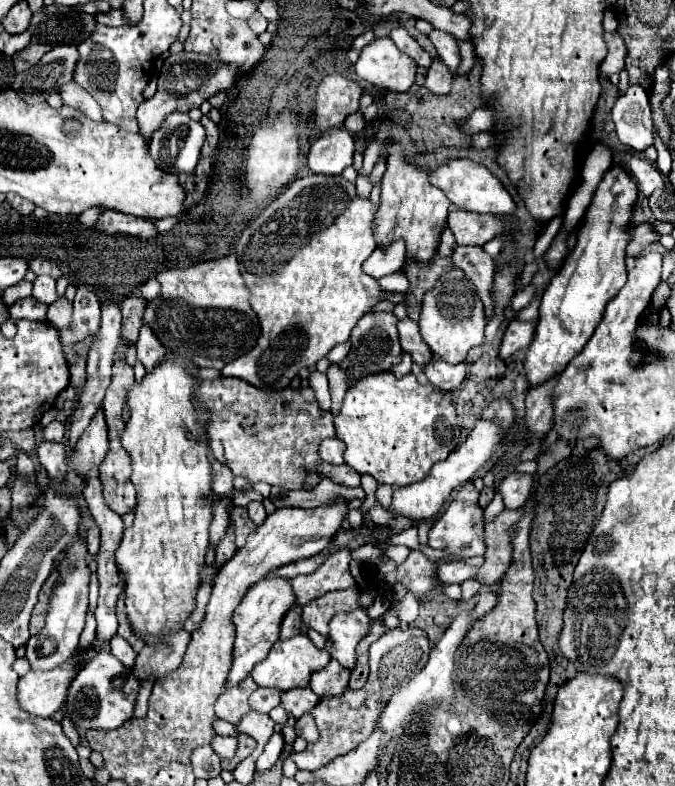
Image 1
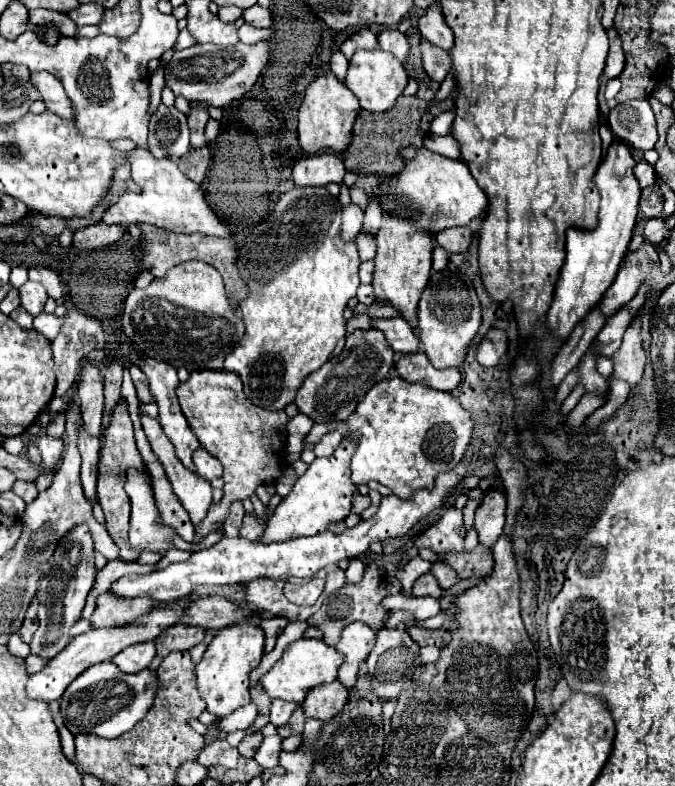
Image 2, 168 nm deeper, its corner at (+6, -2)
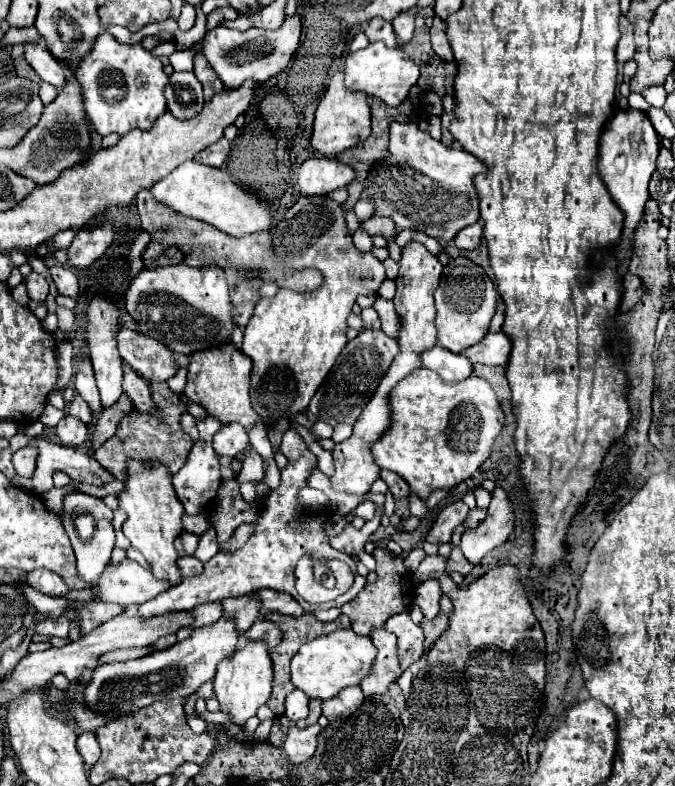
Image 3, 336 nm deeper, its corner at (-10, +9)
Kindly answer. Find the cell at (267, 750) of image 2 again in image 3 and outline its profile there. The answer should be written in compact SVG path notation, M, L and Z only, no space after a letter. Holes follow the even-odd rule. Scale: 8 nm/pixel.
M312 725L308 729L290 727L284 749L288 753L288 759L292 763L304 763L308 761L316 751L316 737L320 733L320 725Z

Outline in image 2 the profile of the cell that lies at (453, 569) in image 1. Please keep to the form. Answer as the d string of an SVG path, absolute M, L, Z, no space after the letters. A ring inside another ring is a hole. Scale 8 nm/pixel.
M426 572L426 574L422 574L422 576L414 582L412 594L414 594L414 596L434 596L434 598L440 598L440 596L442 596L442 588L440 588L438 580L434 578L434 574L432 574L432 572Z

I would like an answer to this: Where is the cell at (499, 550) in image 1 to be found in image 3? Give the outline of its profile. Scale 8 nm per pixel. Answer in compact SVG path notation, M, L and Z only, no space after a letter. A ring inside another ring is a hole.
M454 547L454 549L452 549L452 555L450 555L450 561L446 563L446 569L448 569L448 571L458 571L458 573L462 573L462 575L468 575L470 569L472 569L472 565L464 559L464 555L460 553L460 549Z

